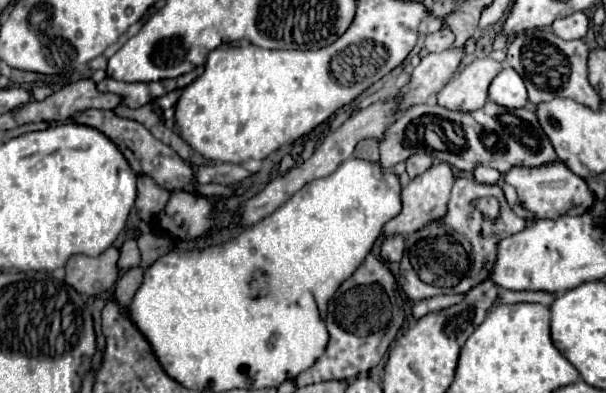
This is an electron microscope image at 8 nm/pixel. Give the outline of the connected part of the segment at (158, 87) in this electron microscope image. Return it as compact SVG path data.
M195 68L193 72L187 72L179 78L173 80L159 80L159 82L117 82L113 78L105 78L97 84L97 90L101 92L115 92L121 94L125 100L123 104L127 104L129 108L139 108L155 98L159 98L161 94L169 92L169 90L179 90L185 88L189 82L193 82L199 74L203 72L203 68Z

